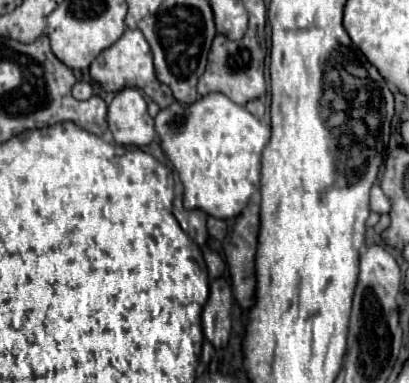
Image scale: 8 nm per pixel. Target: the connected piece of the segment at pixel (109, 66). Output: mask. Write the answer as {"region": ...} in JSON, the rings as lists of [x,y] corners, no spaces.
{"region":[[[127,29],[123,33],[123,37],[119,37],[119,41],[115,45],[105,49],[91,63],[89,75],[91,75],[93,81],[97,81],[101,85],[103,91],[109,91],[109,93],[119,93],[125,87],[135,87],[135,89],[143,91],[147,97],[151,97],[161,109],[167,109],[167,105],[171,105],[175,101],[171,89],[163,87],[163,83],[155,77],[153,55],[151,55],[149,43],[145,41],[145,37],[143,37],[143,33],[139,29]]]}

